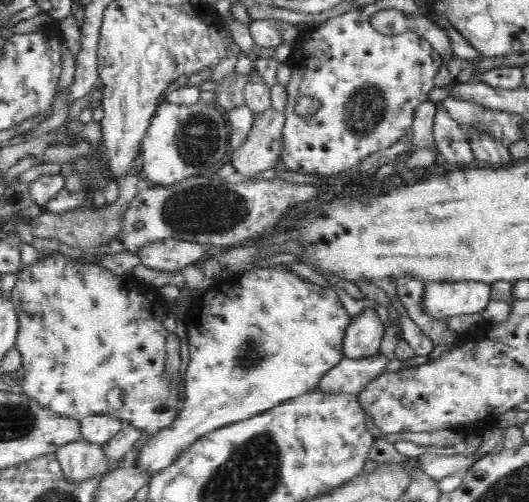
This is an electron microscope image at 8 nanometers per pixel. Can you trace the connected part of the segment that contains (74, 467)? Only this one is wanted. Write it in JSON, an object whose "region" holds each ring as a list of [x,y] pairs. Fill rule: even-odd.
{"region":[[[82,438],[64,442],[56,449],[64,476],[71,476],[72,480],[85,480],[91,472],[102,468],[105,460],[103,449],[97,445],[86,443]]]}

